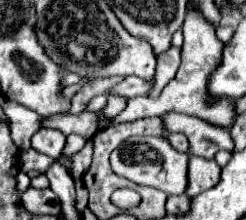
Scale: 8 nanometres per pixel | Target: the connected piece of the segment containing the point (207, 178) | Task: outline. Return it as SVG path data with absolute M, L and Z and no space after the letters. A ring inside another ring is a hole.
M190 157L190 165L188 165L188 191L186 195L198 195L202 191L212 189L218 181L220 181L220 167L216 165L216 161L208 161L202 157Z

